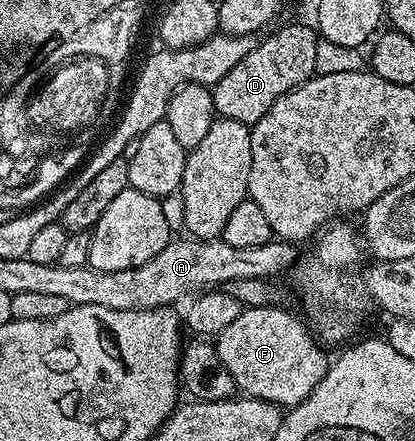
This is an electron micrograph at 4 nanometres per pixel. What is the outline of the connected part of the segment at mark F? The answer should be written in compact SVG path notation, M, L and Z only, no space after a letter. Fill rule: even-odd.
M268 304L258 308L242 307L239 318L215 337L215 343L227 374L235 378L238 393L280 404L288 410L313 393L327 374L331 360L325 357L318 337L304 319L301 321L295 313L277 307Z

